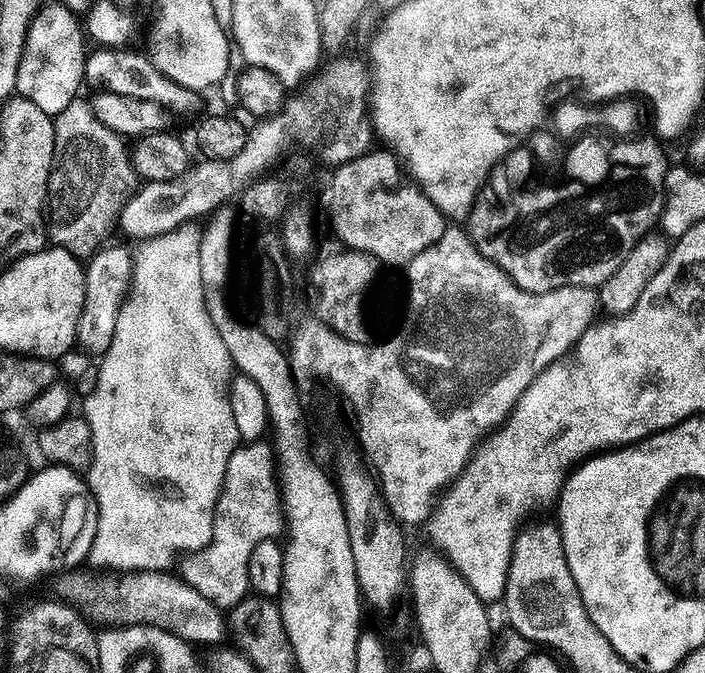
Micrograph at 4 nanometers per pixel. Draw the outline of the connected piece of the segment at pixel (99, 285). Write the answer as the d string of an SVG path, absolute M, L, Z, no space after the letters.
M101 247L87 261L84 270L84 309L76 327L76 339L79 347L89 348L96 354L104 353L110 346L118 322L120 305L127 297L128 289L132 286L133 253L127 252L124 248L108 247Z

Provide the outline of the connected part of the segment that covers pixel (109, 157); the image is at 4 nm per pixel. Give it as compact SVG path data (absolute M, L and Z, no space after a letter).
M73 100L54 117L54 154L48 175L46 219L47 239L55 247L65 248L77 258L88 258L107 241L104 239L108 231L117 225L117 217L124 204L137 192L138 175L125 137L104 126L92 113L91 103L84 101L83 104L82 100Z

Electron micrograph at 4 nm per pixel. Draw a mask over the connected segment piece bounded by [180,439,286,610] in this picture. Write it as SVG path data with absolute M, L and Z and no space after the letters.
M263 439L241 443L230 454L230 462L226 466L224 485L220 497L216 503L216 517L213 522L213 536L211 542L198 552L187 555L180 570L182 578L202 598L214 602L221 610L231 608L249 595L250 585L248 583L248 563L254 546L263 540L275 540L285 531L286 517L282 507L282 489L278 483L278 456L271 443L264 444Z

